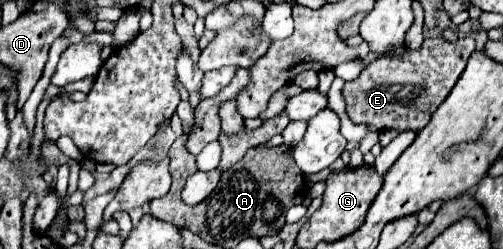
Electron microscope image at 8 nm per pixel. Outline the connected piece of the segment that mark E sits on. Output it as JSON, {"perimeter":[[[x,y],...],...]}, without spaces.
{"perimeter":[[[438,36],[424,40],[418,50],[410,50],[404,56],[378,58],[368,64],[356,80],[344,84],[342,96],[346,100],[346,114],[354,124],[368,124],[370,130],[376,132],[386,128],[420,132],[464,72],[474,46],[476,42],[470,36],[462,36],[456,44]]]}

